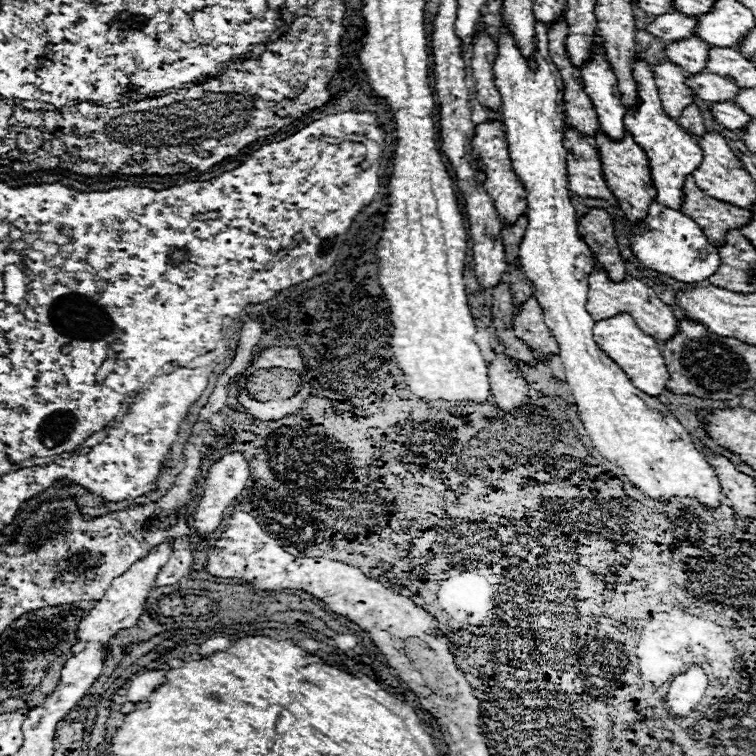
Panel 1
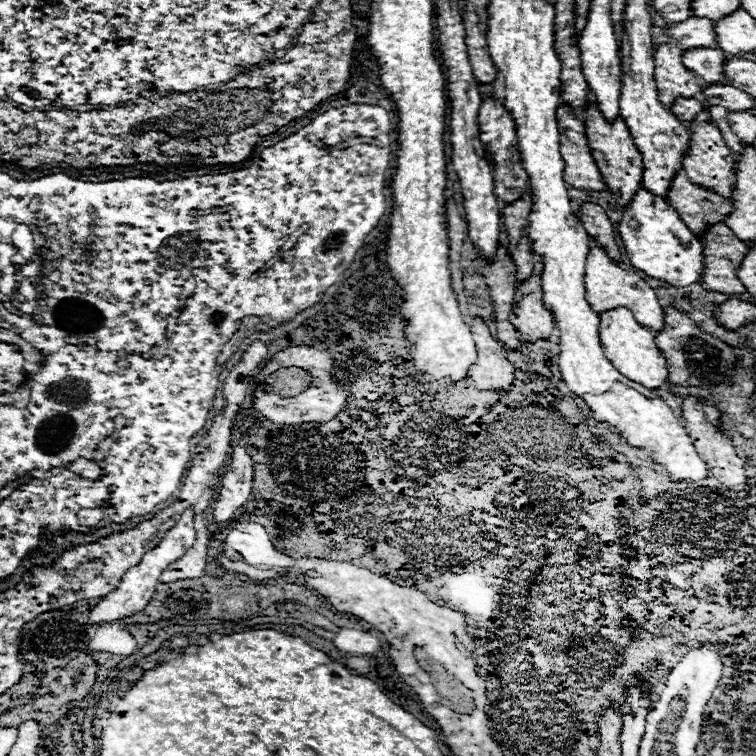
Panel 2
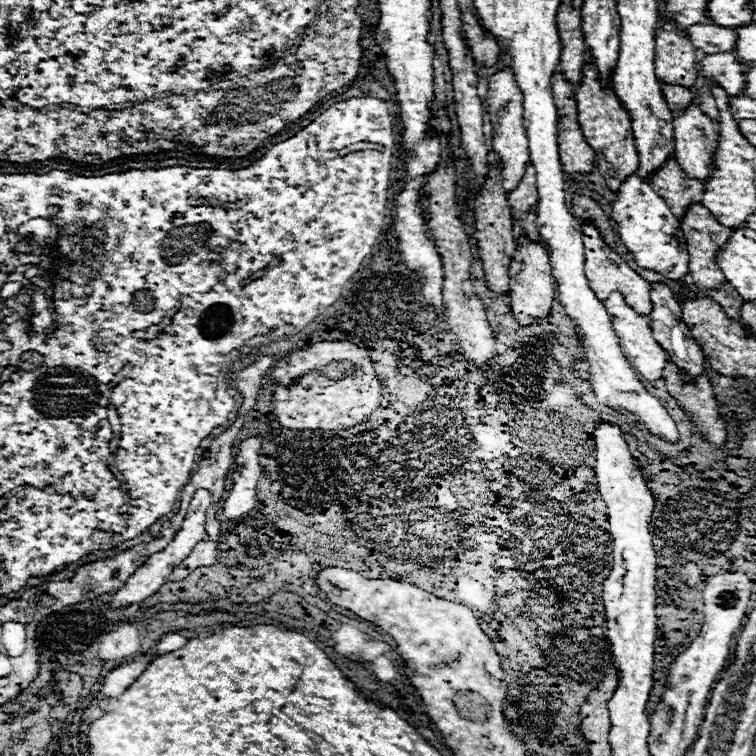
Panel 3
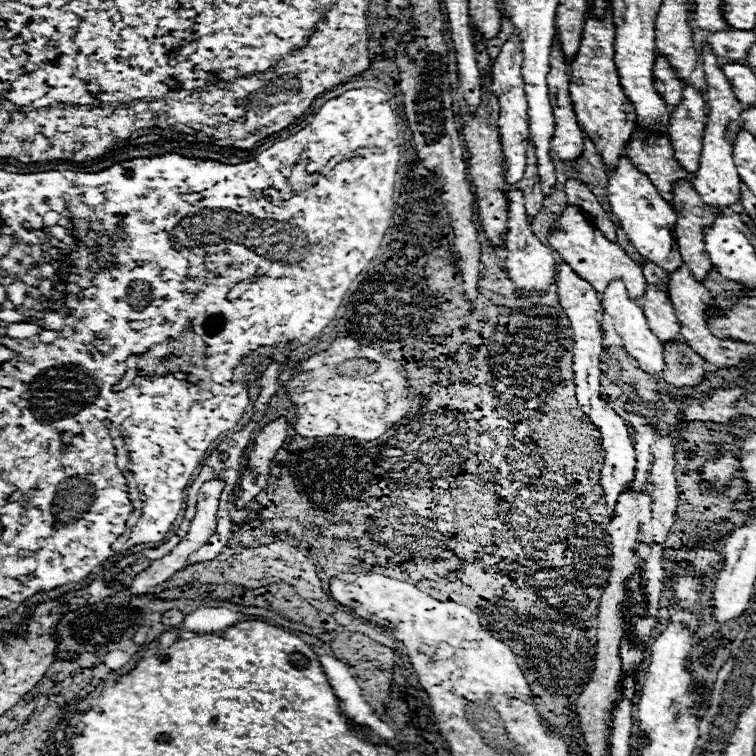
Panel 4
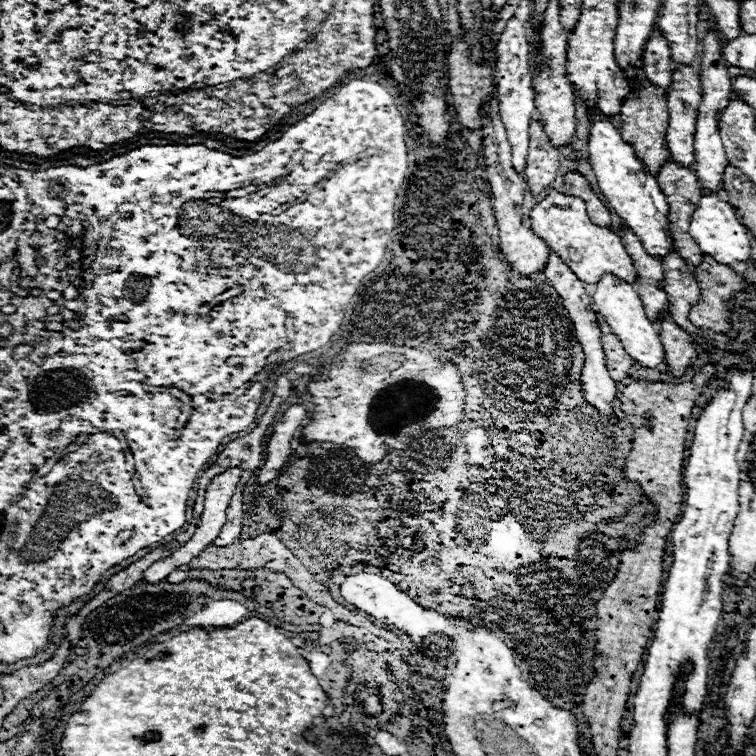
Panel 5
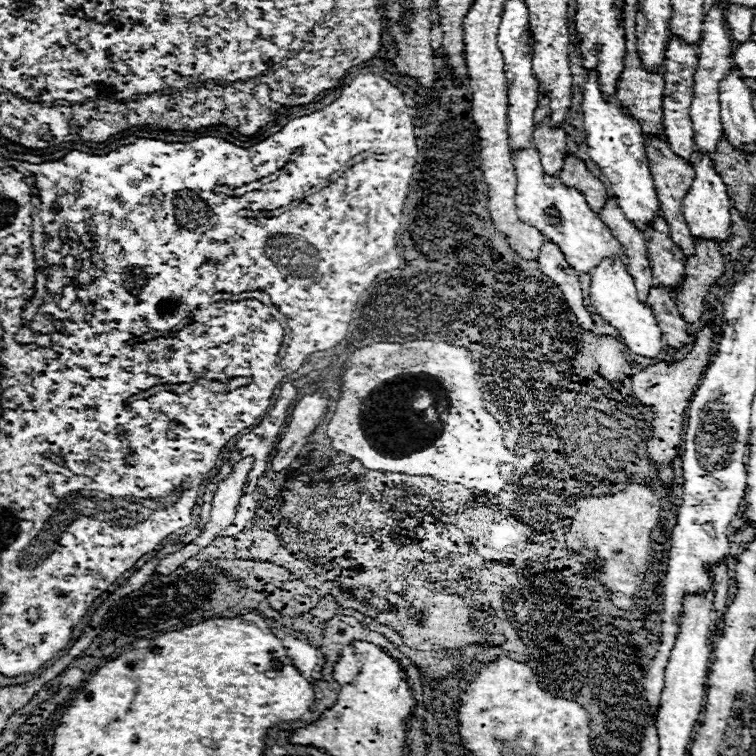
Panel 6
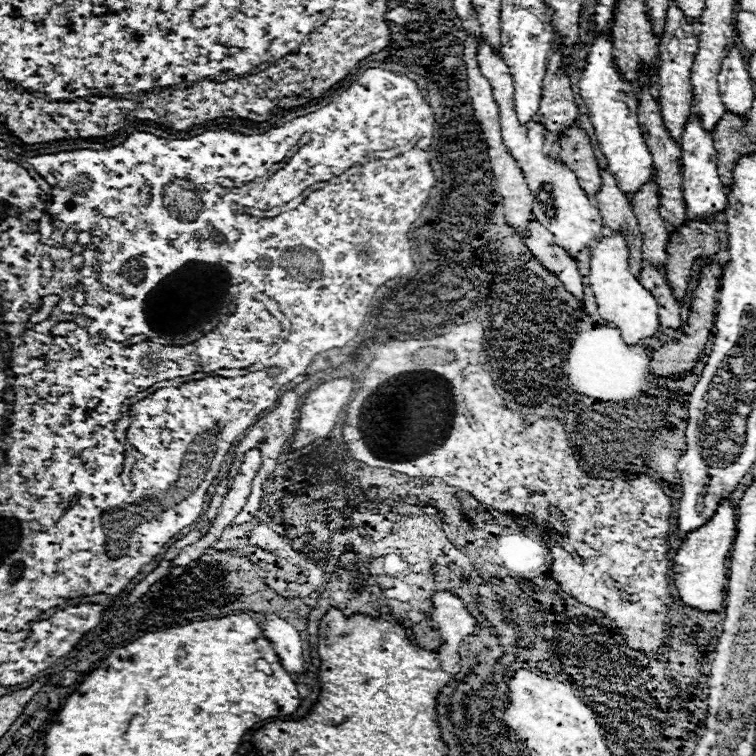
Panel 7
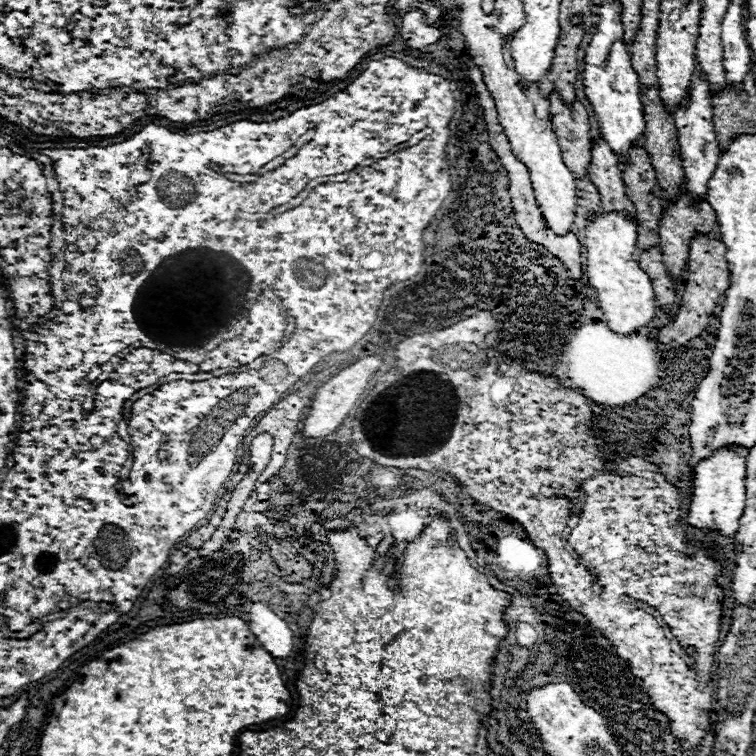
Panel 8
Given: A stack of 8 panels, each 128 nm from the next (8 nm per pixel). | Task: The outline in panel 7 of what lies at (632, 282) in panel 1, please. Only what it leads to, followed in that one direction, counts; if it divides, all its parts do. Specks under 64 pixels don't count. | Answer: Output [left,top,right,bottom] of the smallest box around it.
[476,42,602,256]

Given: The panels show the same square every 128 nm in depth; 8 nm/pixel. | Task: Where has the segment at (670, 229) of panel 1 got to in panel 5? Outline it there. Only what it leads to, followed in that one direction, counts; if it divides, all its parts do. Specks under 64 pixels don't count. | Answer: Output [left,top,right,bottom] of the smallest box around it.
[588,110,672,256]

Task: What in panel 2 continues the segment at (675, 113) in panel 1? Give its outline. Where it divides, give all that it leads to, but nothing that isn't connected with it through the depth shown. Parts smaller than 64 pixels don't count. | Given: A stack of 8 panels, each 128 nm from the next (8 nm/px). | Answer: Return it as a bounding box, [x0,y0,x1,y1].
[656,44,700,108]

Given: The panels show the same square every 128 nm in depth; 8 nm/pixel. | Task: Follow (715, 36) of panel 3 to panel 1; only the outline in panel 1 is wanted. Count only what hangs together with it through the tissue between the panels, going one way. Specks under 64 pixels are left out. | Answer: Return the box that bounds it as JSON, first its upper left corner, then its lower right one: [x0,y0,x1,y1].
[648,12,698,40]

